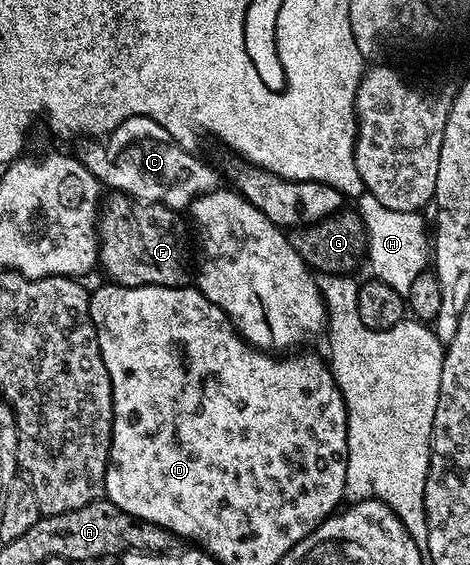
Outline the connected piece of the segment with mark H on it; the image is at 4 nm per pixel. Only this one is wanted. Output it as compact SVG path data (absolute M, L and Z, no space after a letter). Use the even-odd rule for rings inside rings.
M366 191L357 198L357 205L357 212L367 226L365 257L368 262L371 260L374 280L384 281L397 292L410 286L429 265L429 225L423 222L424 214L393 211Z

